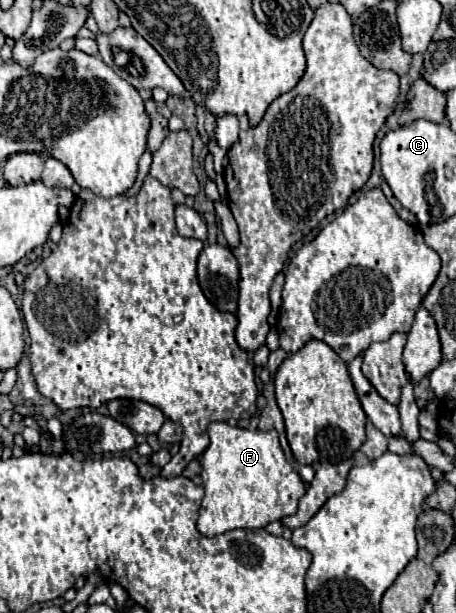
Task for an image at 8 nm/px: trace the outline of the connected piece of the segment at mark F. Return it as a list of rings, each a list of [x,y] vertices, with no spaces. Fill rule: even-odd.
[[[212,422],[208,434],[210,446],[202,454],[200,474],[206,492],[198,518],[200,534],[218,536],[236,528],[258,530],[296,512],[306,488],[298,472],[288,464],[276,430],[246,430],[228,422]]]

